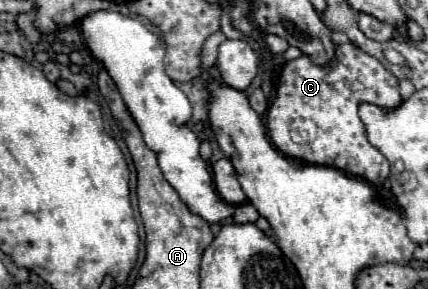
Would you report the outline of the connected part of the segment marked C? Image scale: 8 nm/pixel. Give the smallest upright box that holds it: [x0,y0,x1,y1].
[267,42,401,186]

